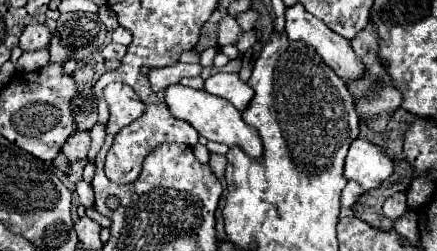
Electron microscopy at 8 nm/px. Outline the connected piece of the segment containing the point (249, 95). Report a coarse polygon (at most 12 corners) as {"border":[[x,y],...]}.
{"border":[[214,74],[204,90],[244,112],[254,90],[238,74]]}

